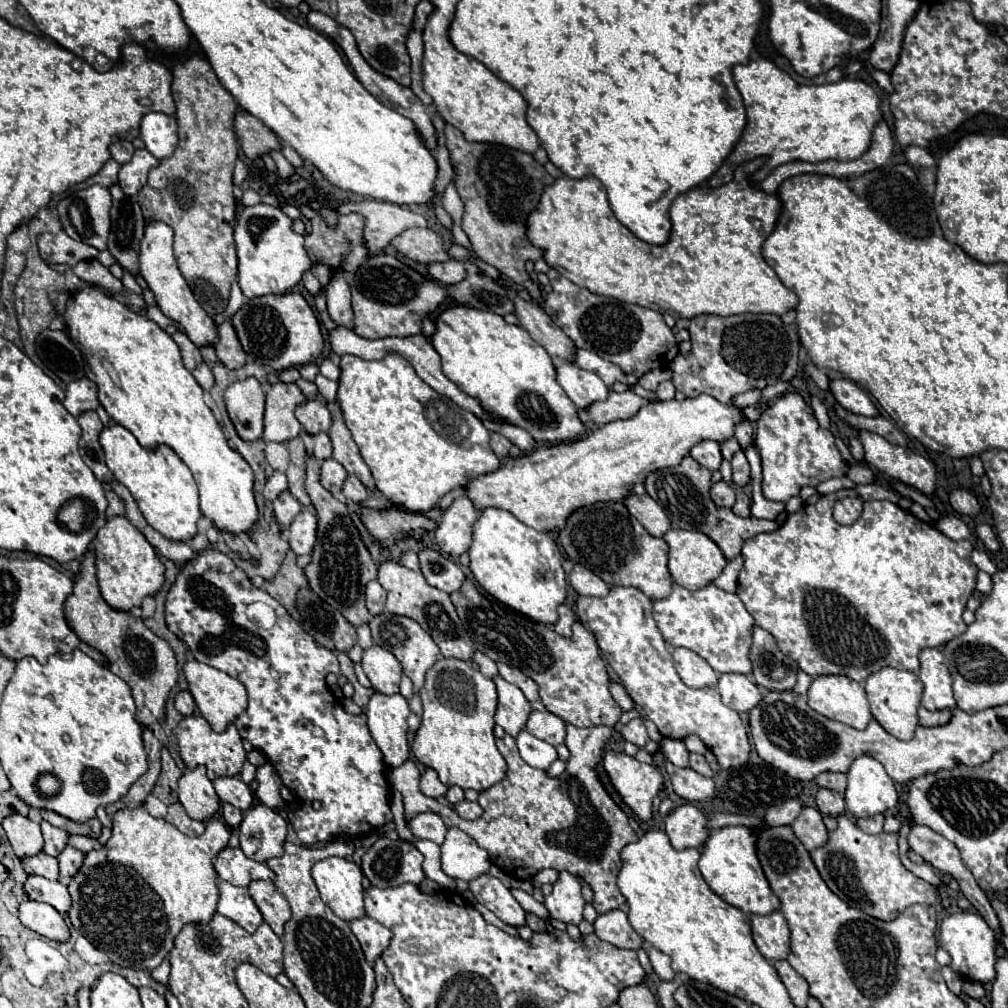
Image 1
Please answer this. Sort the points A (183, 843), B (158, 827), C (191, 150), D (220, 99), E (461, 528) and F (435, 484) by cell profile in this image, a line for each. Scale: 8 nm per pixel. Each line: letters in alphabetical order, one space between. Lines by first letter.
A B
C D
E
F

